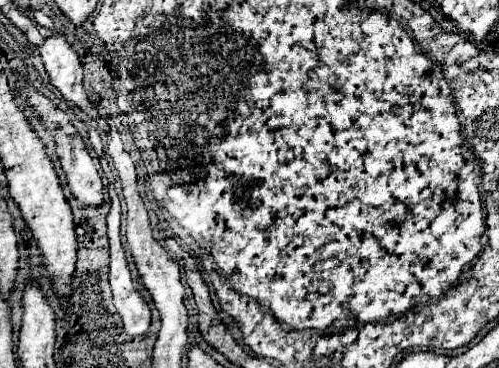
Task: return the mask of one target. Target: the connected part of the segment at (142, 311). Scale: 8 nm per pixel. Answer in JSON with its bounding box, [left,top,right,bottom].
[106,218,150,336]

